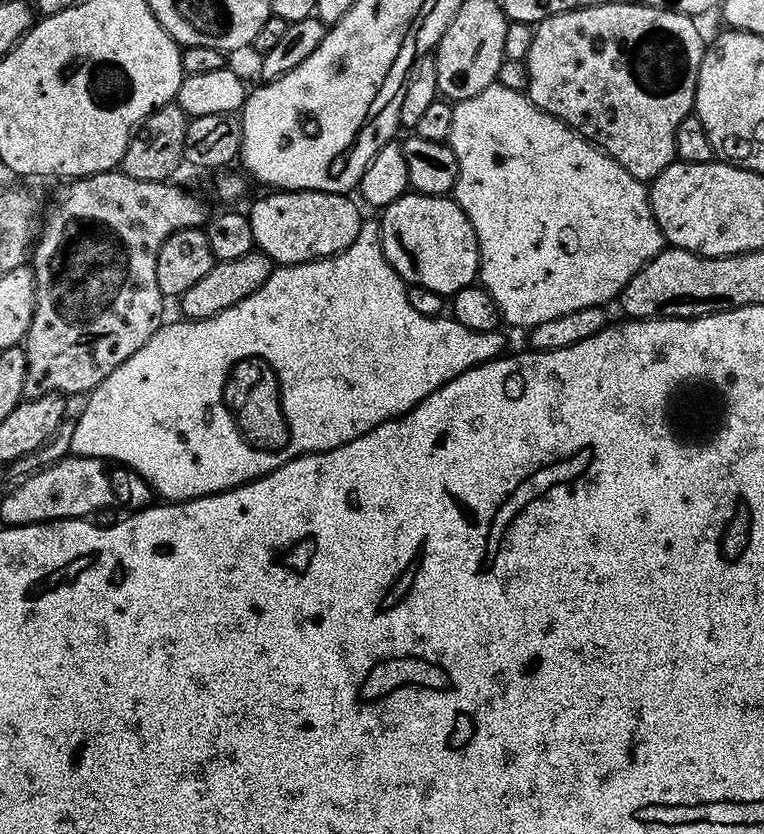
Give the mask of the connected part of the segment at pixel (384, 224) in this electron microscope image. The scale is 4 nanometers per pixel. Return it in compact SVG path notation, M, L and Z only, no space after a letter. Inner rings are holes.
M409 191L407 194L397 198L392 204L387 204L379 217L380 244L384 248L384 257L390 262L390 266L399 274L409 285L417 284L420 288L429 288L432 292L441 292L444 298L451 297L452 293L462 290L466 285L473 283L477 279L480 270L480 247L474 234L474 226L466 218L464 211L456 204L455 199L448 196L421 196L419 192Z

